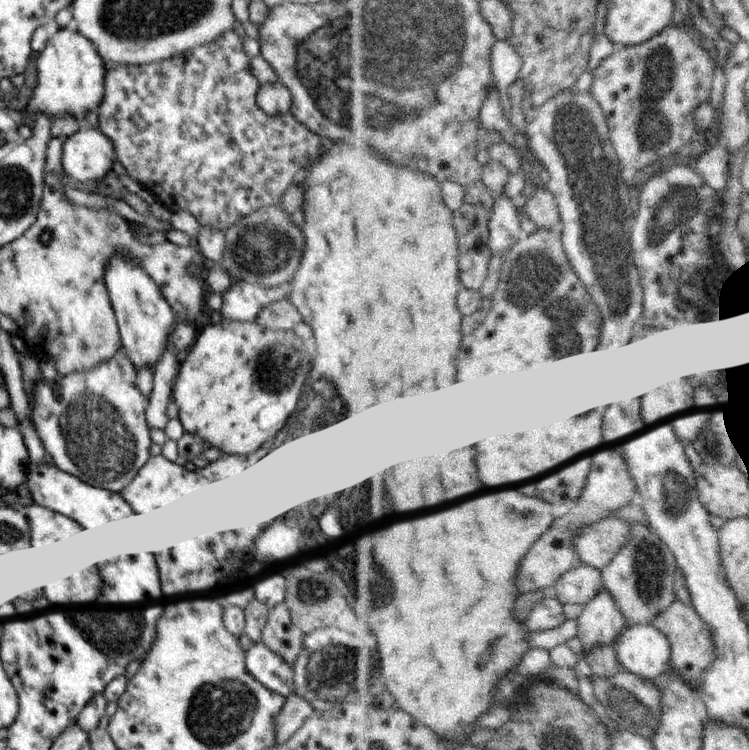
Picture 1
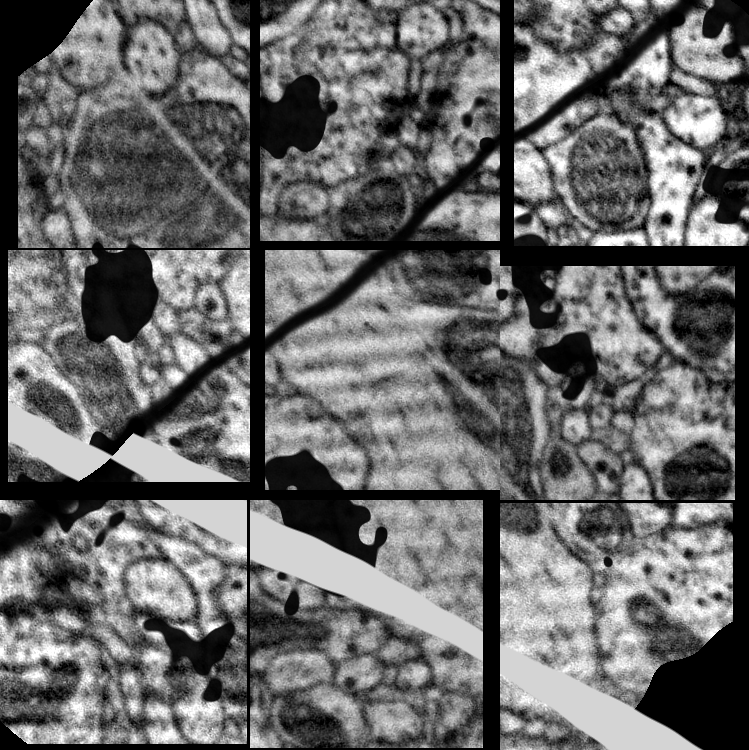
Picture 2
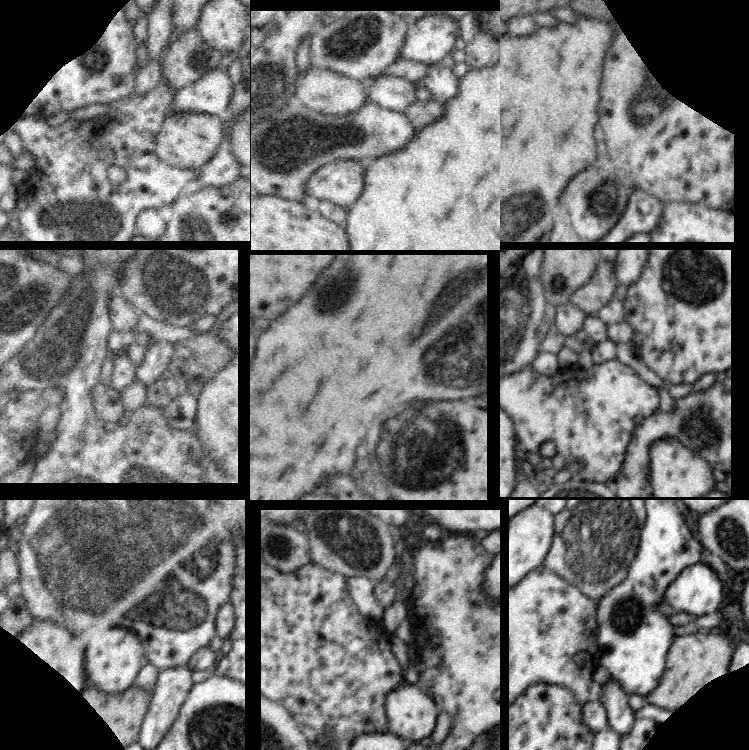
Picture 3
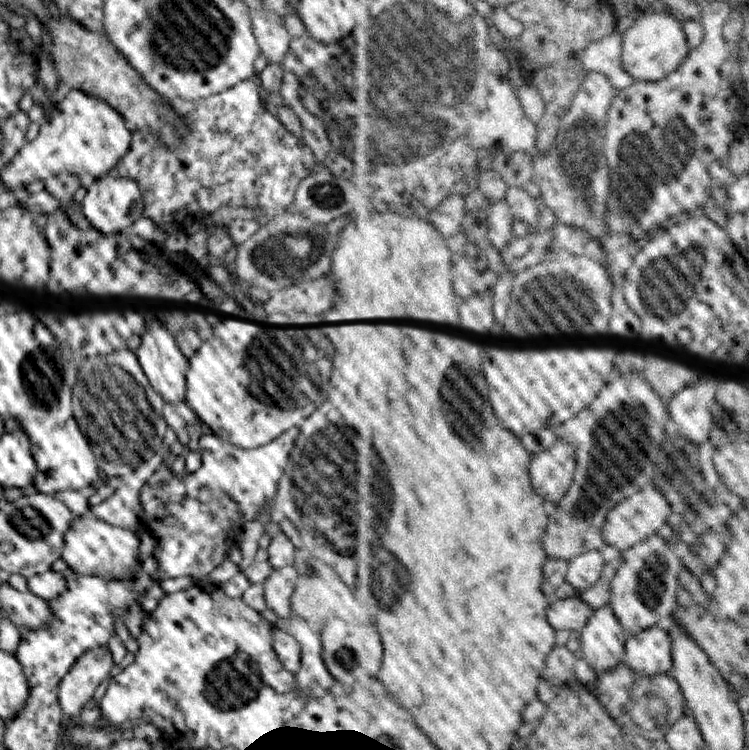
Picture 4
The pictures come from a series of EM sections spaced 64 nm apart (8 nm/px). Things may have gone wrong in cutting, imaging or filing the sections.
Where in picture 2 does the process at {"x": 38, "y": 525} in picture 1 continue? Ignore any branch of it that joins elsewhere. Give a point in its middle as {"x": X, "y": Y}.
{"x": 713, "y": 237}

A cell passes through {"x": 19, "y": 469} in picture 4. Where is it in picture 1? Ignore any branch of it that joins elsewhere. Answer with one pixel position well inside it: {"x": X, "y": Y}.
{"x": 5, "y": 461}

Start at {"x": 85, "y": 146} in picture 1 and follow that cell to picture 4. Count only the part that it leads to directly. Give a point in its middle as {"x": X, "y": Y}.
{"x": 112, "y": 204}

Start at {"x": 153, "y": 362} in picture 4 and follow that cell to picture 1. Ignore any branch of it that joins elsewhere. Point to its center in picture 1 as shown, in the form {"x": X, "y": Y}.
{"x": 145, "y": 318}

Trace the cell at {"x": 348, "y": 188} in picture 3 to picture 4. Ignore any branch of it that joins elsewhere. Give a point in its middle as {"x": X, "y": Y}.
{"x": 554, "y": 472}

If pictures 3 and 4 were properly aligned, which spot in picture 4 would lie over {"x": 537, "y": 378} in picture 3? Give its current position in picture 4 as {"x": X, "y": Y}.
{"x": 253, "y": 494}

